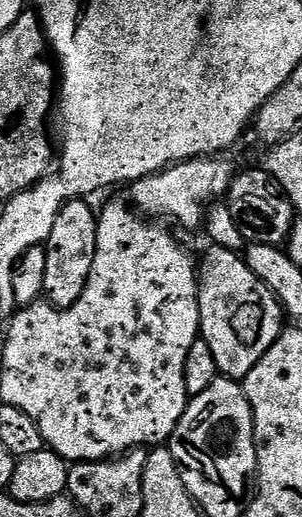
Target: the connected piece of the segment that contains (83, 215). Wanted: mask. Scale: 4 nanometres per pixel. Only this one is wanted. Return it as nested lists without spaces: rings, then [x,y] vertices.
[[[83,199],[68,201],[57,215],[57,223],[53,223],[53,231],[45,242],[49,268],[45,270],[46,300],[58,309],[71,309],[77,299],[85,291],[85,283],[89,283],[89,275],[93,271],[93,259],[97,251],[97,220],[96,210],[87,206]]]

